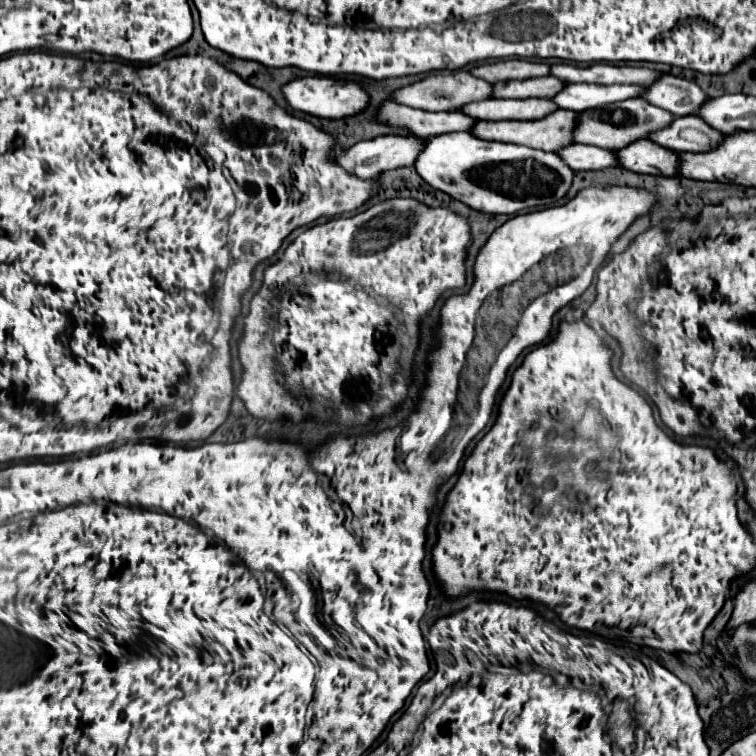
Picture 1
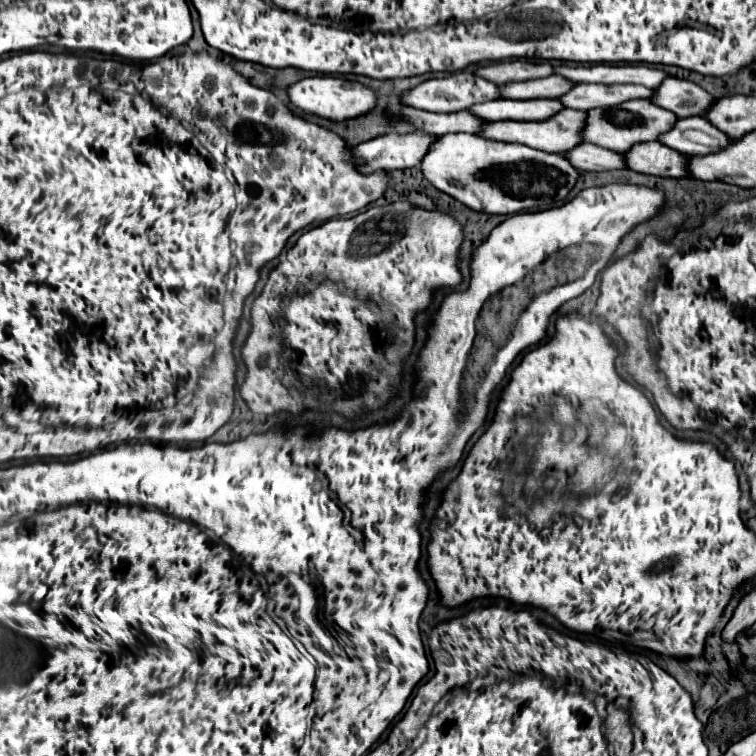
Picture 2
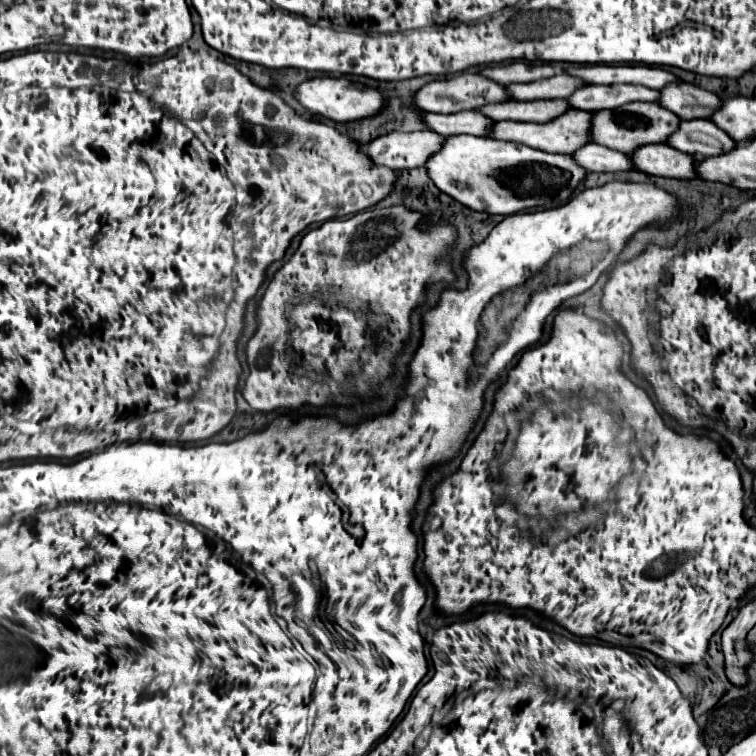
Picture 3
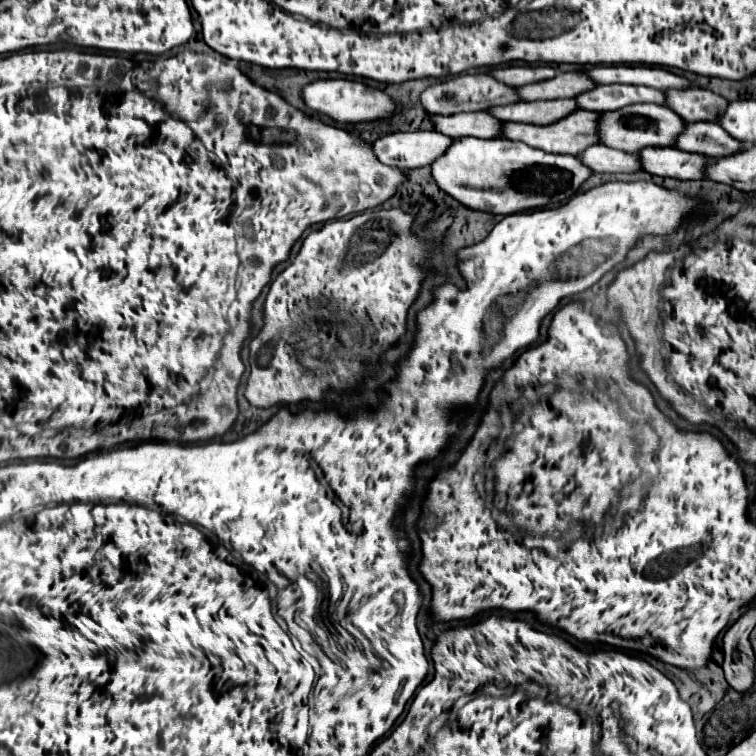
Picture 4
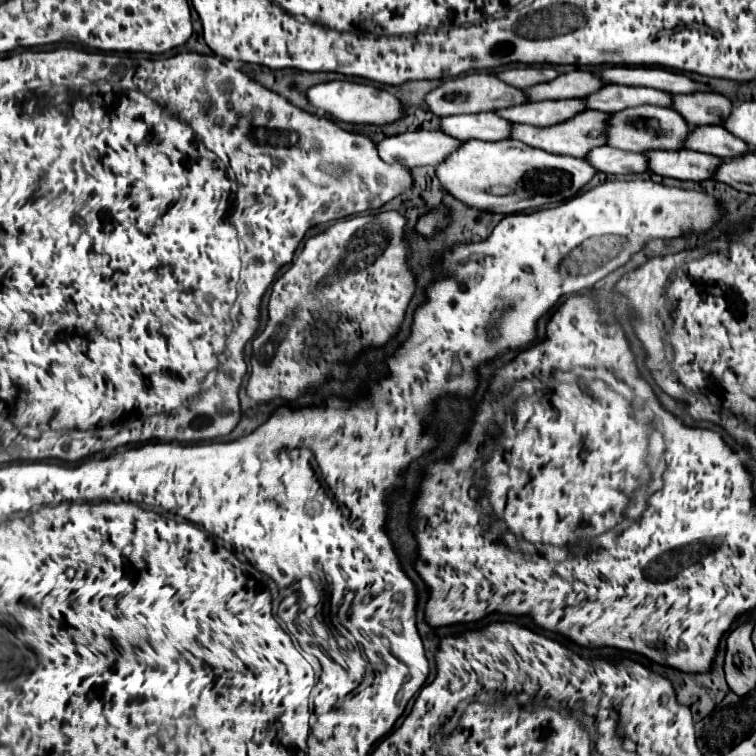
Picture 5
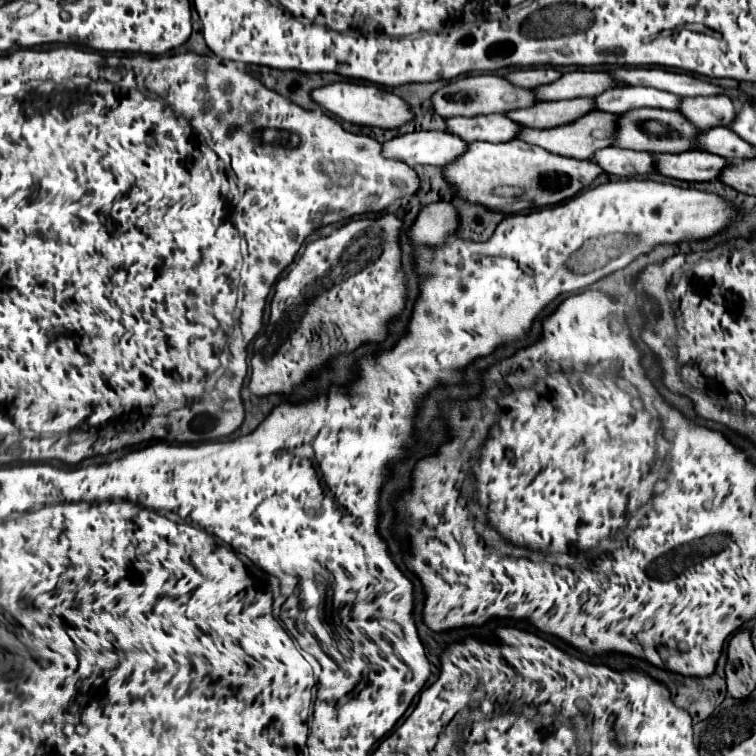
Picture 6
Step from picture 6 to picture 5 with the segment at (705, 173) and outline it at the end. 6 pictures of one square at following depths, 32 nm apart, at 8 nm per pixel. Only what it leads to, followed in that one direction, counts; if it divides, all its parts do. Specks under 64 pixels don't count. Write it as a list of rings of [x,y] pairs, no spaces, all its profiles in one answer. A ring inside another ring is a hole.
[[[648,150],[646,152],[650,160],[650,170],[676,178],[676,180],[692,180],[692,182],[702,182],[712,178],[712,172],[722,164],[720,158],[712,154],[702,154],[694,150],[678,150],[678,152],[668,152],[668,150]]]

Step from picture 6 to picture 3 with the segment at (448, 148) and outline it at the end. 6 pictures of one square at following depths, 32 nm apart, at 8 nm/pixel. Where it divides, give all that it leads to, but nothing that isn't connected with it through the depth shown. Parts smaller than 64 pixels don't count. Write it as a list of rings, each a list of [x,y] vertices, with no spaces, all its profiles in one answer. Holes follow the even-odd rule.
[[[432,130],[424,132],[390,132],[376,138],[370,144],[364,144],[364,150],[370,152],[376,164],[388,166],[392,170],[410,170],[424,166],[442,146],[444,136]]]

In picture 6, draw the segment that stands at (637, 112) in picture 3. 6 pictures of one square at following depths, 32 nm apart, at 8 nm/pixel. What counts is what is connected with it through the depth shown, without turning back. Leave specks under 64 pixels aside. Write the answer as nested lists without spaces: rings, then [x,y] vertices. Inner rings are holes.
[[[638,108],[632,112],[626,112],[618,120],[618,132],[614,146],[628,148],[628,150],[646,150],[646,152],[666,152],[666,154],[682,154],[688,150],[698,148],[698,136],[700,128],[690,124],[684,114],[680,112],[664,112],[656,108]]]

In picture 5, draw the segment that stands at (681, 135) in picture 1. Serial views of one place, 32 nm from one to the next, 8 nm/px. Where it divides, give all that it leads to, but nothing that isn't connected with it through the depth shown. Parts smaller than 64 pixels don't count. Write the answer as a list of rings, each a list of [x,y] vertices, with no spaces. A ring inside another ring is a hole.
[[[694,126],[686,140],[686,148],[714,154],[724,160],[734,160],[750,152],[750,146],[732,136],[724,126]]]

